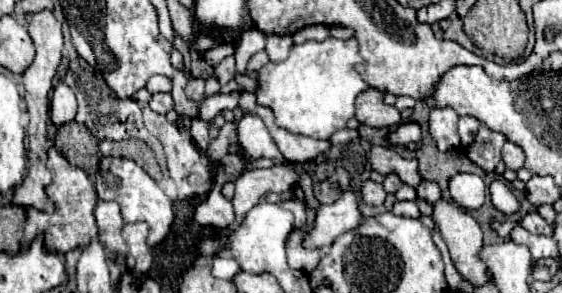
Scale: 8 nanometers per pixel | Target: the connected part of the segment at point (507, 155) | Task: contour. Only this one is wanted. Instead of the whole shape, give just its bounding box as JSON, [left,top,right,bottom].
[502,140,524,172]

